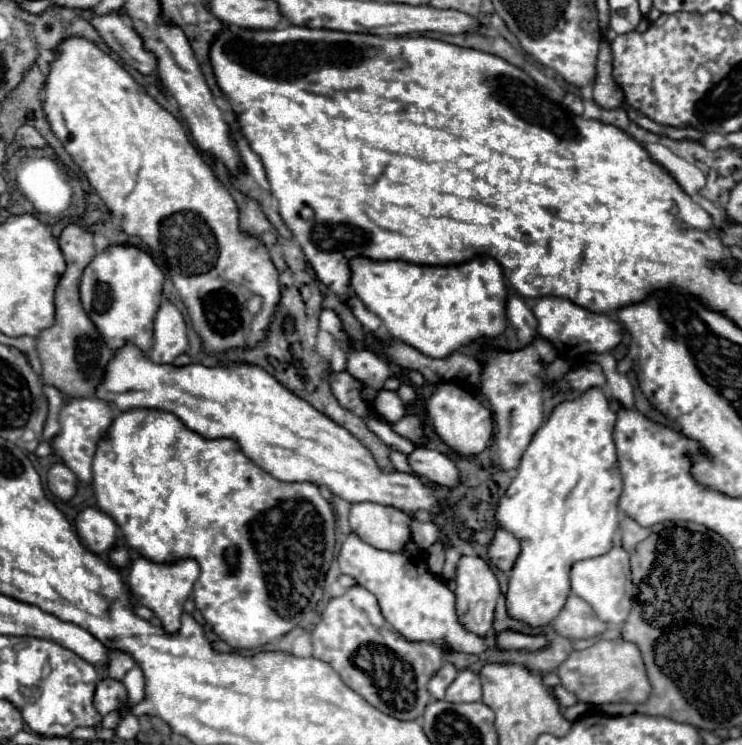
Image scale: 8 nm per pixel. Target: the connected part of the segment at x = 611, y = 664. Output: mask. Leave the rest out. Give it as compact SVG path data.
M602 640L586 650L572 652L564 664L560 664L558 678L578 702L594 706L608 702L646 702L652 690L638 646L624 640Z

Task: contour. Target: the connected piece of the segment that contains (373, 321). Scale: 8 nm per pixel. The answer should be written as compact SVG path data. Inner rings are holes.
M356 296L350 298L348 306L350 306L352 314L360 320L360 324L366 328L366 332L378 332L378 330L380 330L382 320L380 320L376 314L372 314L372 312L370 312L370 310L368 310Z

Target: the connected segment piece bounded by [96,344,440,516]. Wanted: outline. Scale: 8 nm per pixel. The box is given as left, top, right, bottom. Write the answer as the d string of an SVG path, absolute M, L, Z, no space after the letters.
M126 344L120 352L114 354L112 364L108 364L104 374L104 384L100 384L96 396L114 404L120 410L130 408L156 408L164 412L176 414L188 428L200 432L208 438L232 438L240 444L242 452L266 470L270 476L284 482L312 482L316 486L326 486L334 496L356 504L356 502L376 502L388 504L408 512L410 516L424 508L432 514L440 510L440 500L434 490L438 488L434 482L424 478L416 478L402 472L380 472L374 456L364 448L348 430L340 428L336 422L328 420L322 412L316 412L306 400L298 398L290 390L286 390L276 378L272 378L266 370L250 364L230 364L206 368L202 364L188 364L182 368L152 364L148 356L144 356L136 346Z

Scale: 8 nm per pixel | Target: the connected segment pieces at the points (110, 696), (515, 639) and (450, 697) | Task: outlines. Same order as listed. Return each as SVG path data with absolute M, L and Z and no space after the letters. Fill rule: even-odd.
M102 678L98 682L96 694L94 694L94 706L102 716L126 706L126 700L128 700L128 694L122 682L112 678Z
M502 632L496 638L496 644L500 648L540 648L540 644L544 644L542 636L528 636L528 634L518 634L518 632Z
M460 670L456 680L448 686L446 702L460 704L460 702L480 702L482 700L482 686L480 676L472 670Z

